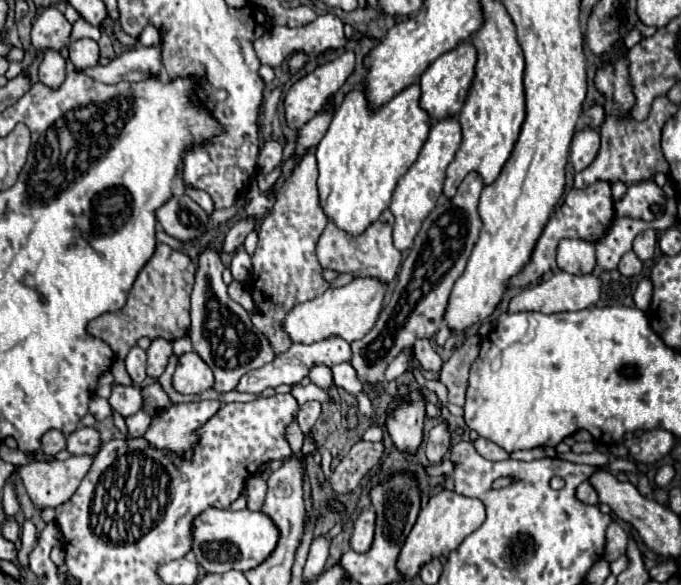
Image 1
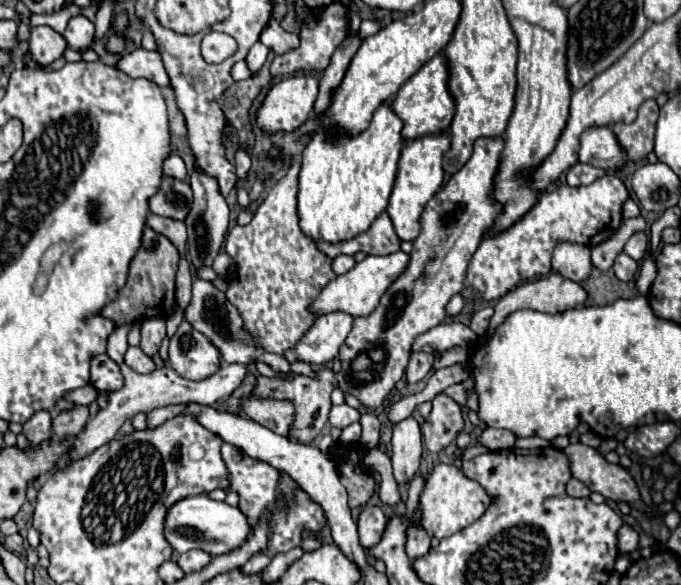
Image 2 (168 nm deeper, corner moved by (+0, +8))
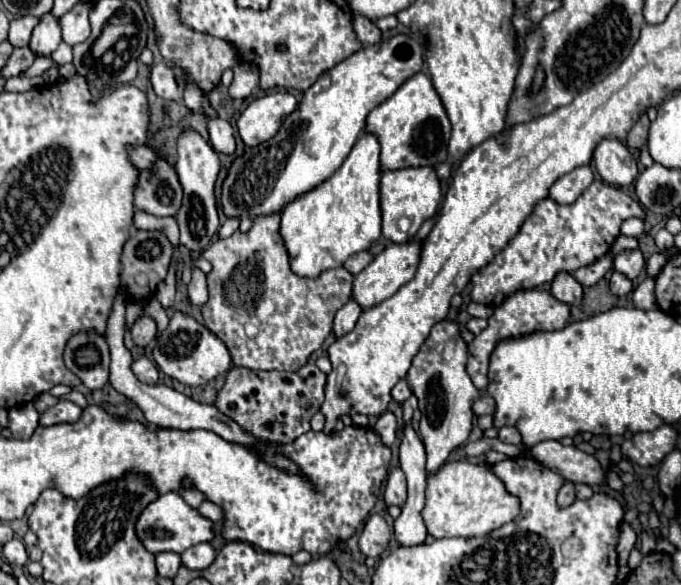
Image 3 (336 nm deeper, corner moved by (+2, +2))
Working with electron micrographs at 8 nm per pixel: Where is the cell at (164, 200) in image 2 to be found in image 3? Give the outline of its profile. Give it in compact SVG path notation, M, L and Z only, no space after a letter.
M159 156L151 170L139 170L135 208L153 216L175 216L183 198L175 168Z

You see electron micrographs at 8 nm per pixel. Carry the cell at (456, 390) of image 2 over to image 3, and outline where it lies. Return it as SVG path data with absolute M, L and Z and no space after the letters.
M483 394L475 400L475 406L473 406L473 412L477 416L485 416L485 414L493 414L495 412L495 400L489 396L489 394Z

